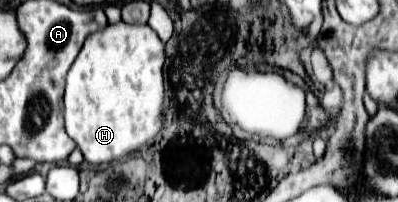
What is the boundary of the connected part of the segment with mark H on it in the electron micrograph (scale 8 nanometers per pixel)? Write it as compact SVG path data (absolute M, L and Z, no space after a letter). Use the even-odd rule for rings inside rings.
M108 24L84 42L66 78L66 132L90 164L114 162L162 130L164 44L146 24Z

